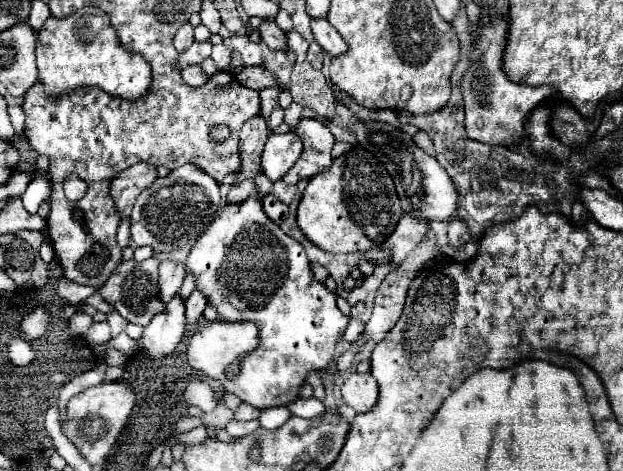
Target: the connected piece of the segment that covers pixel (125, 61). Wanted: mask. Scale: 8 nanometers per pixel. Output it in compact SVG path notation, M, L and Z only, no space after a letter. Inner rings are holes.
M93 6L81 8L67 18L49 16L37 32L37 66L45 90L53 96L81 86L99 86L111 96L137 100L151 86L151 66L139 54L127 52L109 22L109 16Z

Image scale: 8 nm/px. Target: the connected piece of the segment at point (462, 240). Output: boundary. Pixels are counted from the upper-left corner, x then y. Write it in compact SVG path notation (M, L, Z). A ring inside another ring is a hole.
M453 218L449 222L449 244L459 248L463 244L467 244L471 240L469 232L467 232L467 224L463 224L461 218Z

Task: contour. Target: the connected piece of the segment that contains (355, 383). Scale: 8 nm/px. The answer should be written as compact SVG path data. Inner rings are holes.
M351 374L341 392L343 400L357 412L369 412L377 404L377 382L371 374Z

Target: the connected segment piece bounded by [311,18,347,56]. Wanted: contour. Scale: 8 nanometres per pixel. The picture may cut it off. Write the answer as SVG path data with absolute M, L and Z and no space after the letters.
M323 18L319 20L311 20L311 28L315 34L315 40L323 46L325 52L329 52L331 56L341 56L343 52L347 52L347 44L345 40L341 40L339 32Z

